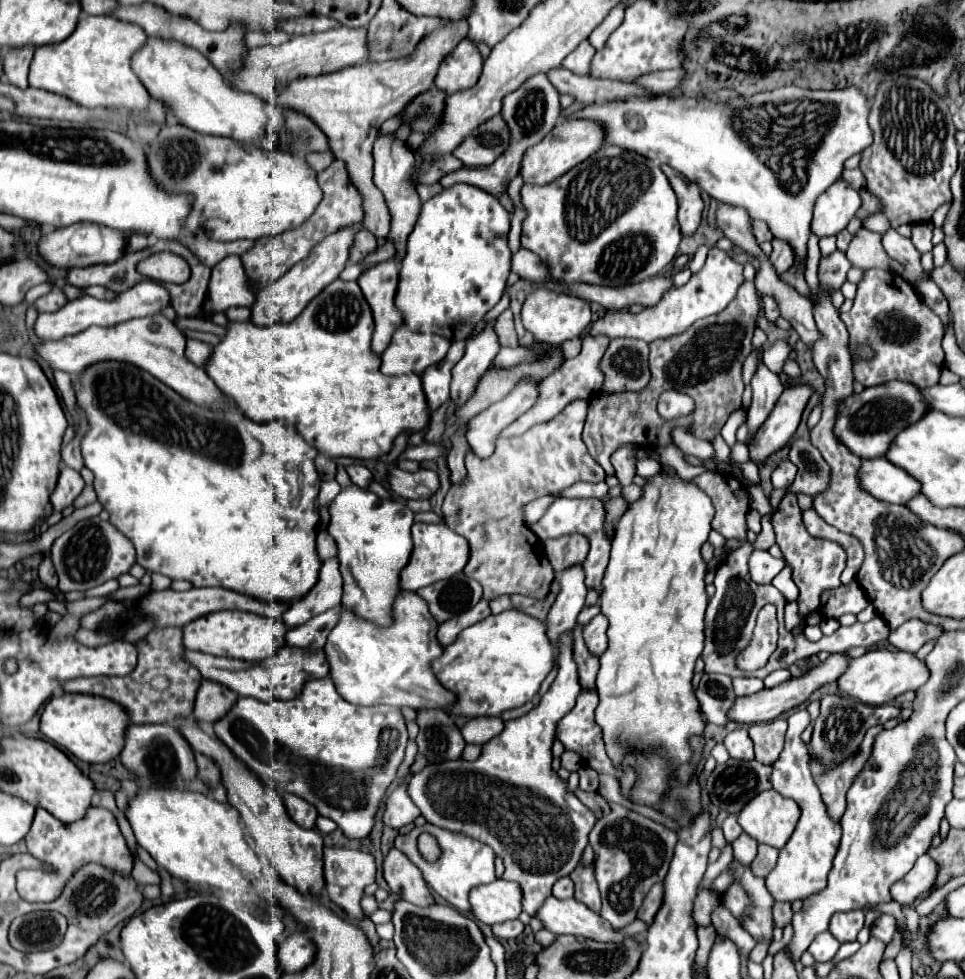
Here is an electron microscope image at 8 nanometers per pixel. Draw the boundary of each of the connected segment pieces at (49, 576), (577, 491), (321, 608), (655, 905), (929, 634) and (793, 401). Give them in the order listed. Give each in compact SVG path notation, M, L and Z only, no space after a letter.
M46 558L46 560L40 564L40 568L38 568L38 576L40 576L42 584L44 584L48 590L54 590L54 588L56 588L58 580L56 580L56 572L54 572L54 568L52 568L50 558Z
M580 482L580 484L572 484L564 492L552 494L552 496L562 496L562 498L600 498L602 502L606 502L608 500L608 486Z
M332 556L332 558L324 560L324 564L320 568L318 584L308 592L308 596L294 602L284 612L282 618L290 628L294 628L330 608L340 606L340 598L342 598L342 576L338 570L338 558Z
M660 882L660 884L654 884L654 886L650 888L648 896L644 898L644 904L642 904L642 908L640 908L640 916L638 916L638 918L644 920L646 924L652 924L656 912L660 910L662 900L664 900L664 884Z
M912 618L908 622L904 622L900 628L890 632L890 644L896 646L898 650L904 652L918 652L926 642L930 640L938 640L944 634L942 626L934 626L934 624L926 624L918 618Z
M804 382L794 384L782 392L772 414L748 444L752 462L764 462L772 452L786 446L786 442L794 436L802 412L814 392L814 386Z

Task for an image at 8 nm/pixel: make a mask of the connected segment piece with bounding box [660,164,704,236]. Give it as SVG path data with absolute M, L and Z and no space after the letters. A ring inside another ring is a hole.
M660 166L662 172L666 174L666 178L670 180L676 196L678 196L678 222L682 228L684 236L690 236L696 232L700 218L702 218L702 210L704 210L704 202L700 198L700 188L696 182L686 180L680 172L672 170L670 166Z

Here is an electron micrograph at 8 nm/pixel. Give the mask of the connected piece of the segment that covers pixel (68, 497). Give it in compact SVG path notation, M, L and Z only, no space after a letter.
M64 466L60 472L60 478L58 478L58 486L56 486L54 494L50 496L54 510L60 512L62 508L72 506L72 502L82 492L82 488L84 488L84 480L82 480L80 472Z

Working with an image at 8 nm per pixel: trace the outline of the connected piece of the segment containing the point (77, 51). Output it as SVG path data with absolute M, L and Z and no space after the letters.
M82 14L76 30L64 42L36 46L28 84L32 88L68 96L86 108L118 106L128 110L144 110L150 94L130 68L130 58L144 44L144 40L146 32L138 24L124 22L114 16Z

